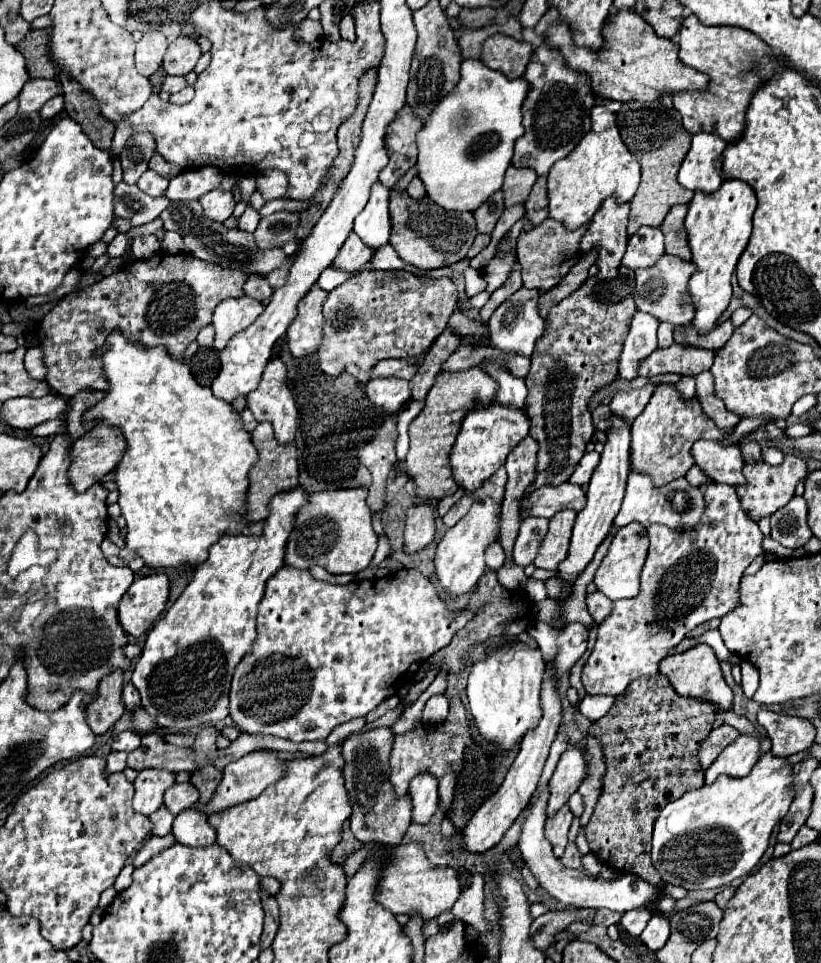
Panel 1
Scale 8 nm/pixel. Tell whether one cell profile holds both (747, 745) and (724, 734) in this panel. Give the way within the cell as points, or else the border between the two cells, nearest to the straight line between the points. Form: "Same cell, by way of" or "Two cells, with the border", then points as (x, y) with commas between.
Two cells, with the border (705, 771), (720, 755), (720, 752), (728, 744), (736, 740), (739, 733)

